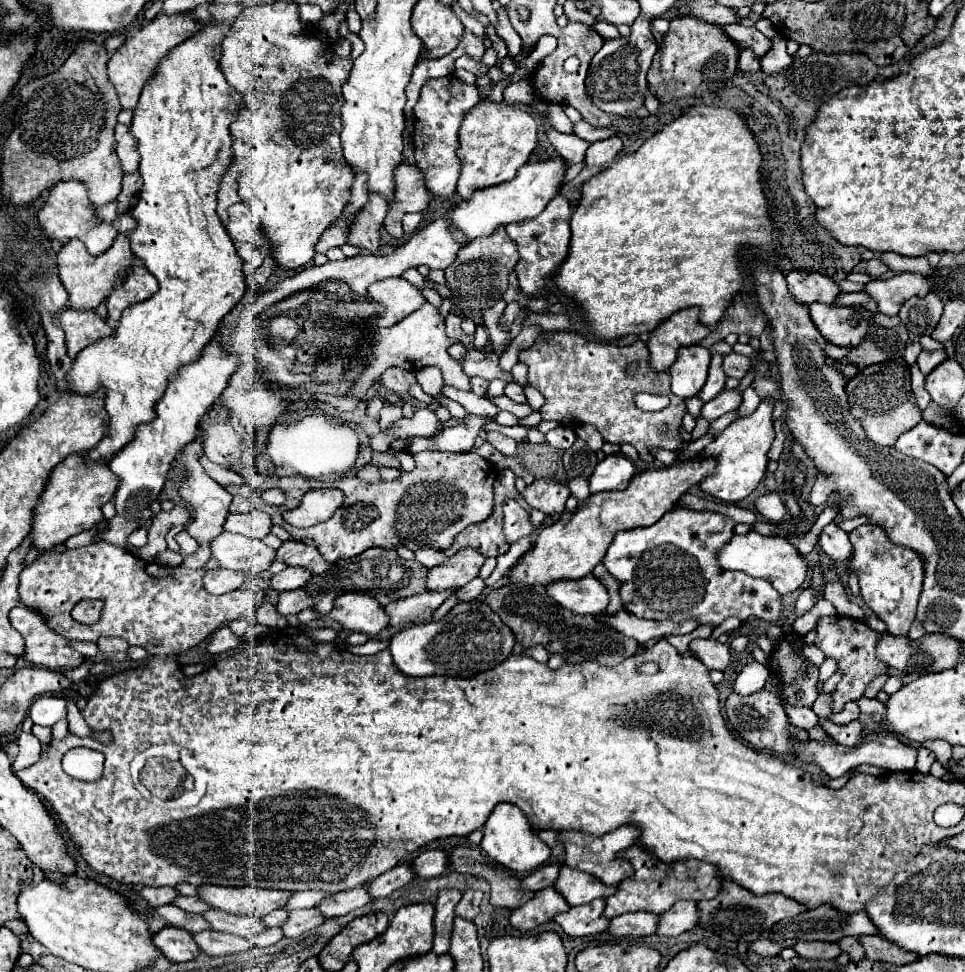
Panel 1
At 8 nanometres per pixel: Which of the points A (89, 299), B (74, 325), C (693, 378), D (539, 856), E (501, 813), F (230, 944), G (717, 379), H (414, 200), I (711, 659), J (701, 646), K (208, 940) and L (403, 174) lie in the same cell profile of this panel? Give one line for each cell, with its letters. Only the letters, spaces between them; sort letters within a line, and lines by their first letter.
A
B
C
D E
F K
G
H L
I J

